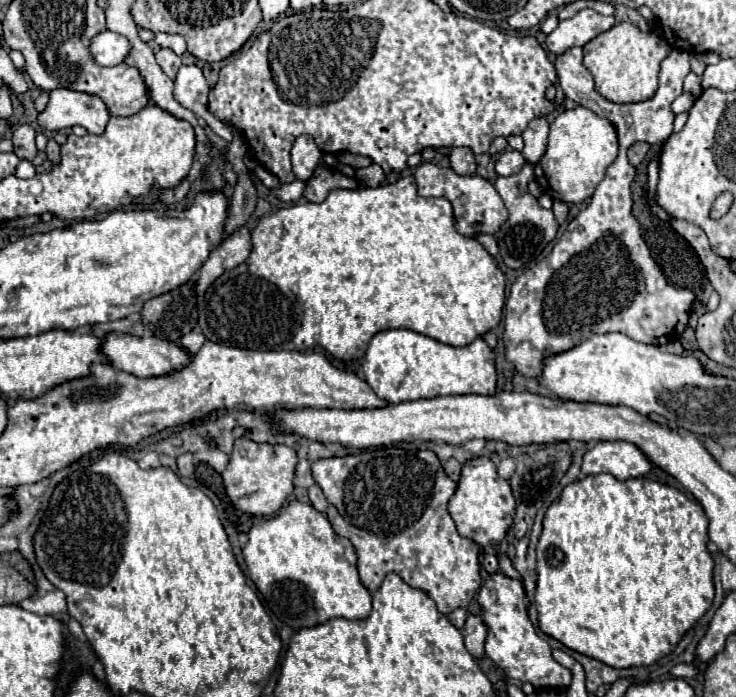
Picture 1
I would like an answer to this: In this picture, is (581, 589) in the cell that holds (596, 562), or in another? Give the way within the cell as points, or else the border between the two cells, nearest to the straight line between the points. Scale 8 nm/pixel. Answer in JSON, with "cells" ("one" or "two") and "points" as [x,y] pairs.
{"cells":"one","points":[[593,576]]}

